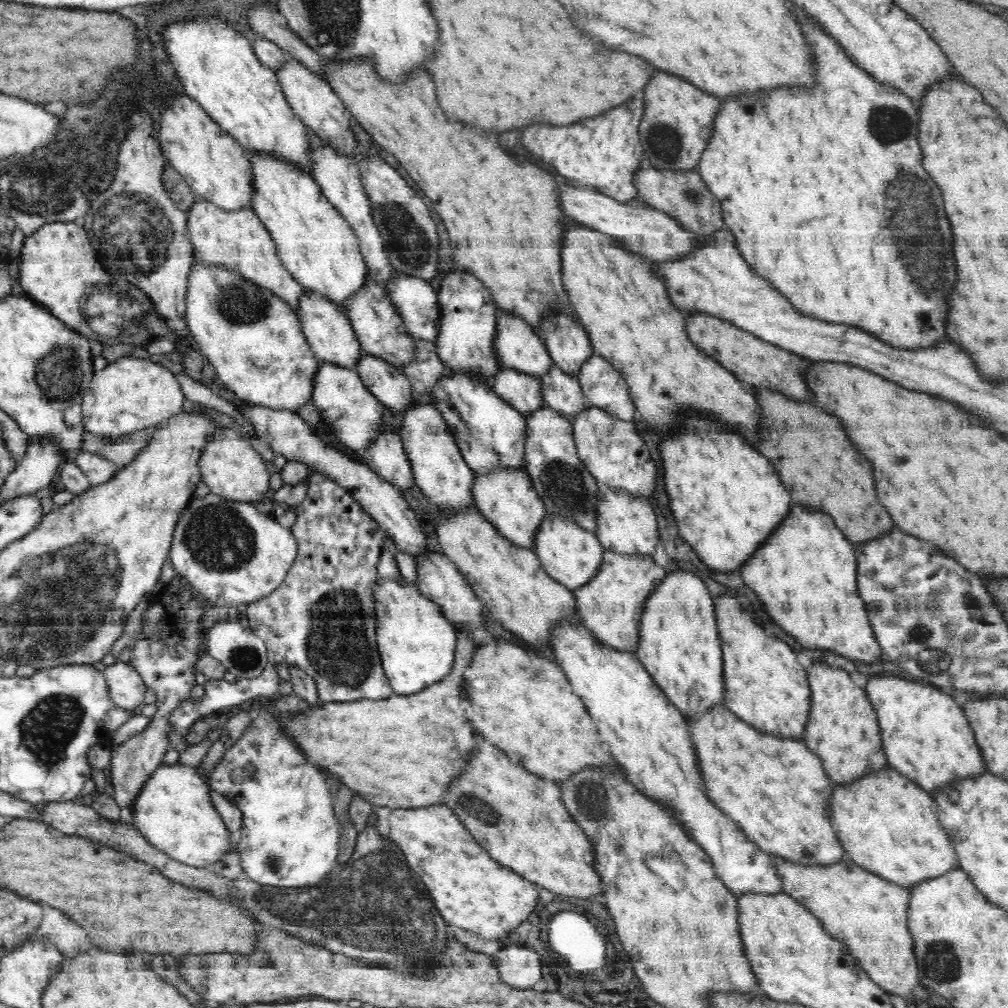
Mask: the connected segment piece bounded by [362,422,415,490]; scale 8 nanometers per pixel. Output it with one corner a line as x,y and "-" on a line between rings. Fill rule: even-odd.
380,422
377,435
365,448
362,460
396,488
406,490
415,482
403,440
388,422

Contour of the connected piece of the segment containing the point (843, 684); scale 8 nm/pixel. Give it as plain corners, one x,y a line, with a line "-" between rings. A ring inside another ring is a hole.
816,662
808,668
807,680
811,707
802,740
808,749
820,756
826,774
832,776
832,780
852,780
852,776
860,780
860,777
866,776
866,768
872,768
872,764
888,764
872,703
866,692
852,682
848,672

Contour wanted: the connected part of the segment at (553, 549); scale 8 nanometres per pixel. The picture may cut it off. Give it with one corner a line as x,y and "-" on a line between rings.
548,512
536,528
533,543
536,545
535,553
543,569
552,579
571,591
587,583
596,574
605,551
596,533
580,527
567,517

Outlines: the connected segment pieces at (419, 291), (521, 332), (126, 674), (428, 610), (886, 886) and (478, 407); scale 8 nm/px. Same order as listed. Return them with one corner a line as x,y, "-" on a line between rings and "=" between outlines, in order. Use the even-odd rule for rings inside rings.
395,272
384,288
412,340
435,342
440,330
441,311
436,290
429,282
=
499,312
495,329
496,338
493,340
493,352
499,359
501,366
530,373
530,375
536,375
538,378
547,375
548,371
555,366
545,342
537,336
536,330
527,320
513,316
512,313
=
115,662
103,670
110,698
116,706
138,711
143,705
146,687
140,672
127,662
=
402,576
399,580
390,577
376,580
372,584
372,595
375,598
377,650
394,694
411,695
445,679
454,664
457,629
443,615
440,605
424,596
414,583
=
780,855
772,856
771,860
775,864
777,875
783,880
784,893
800,901
810,912
814,913
830,936
845,944
850,956
857,960
864,972
876,984
880,984
884,990
898,994
902,998
910,998
912,994
917,993
924,996
924,992
928,992
921,982
918,982
920,978
918,978
917,960
916,955
913,954
913,941
907,925
909,900
912,899
908,889
856,865
848,857
838,863
828,865
804,865
786,860
=
446,368
444,376
433,386
434,405
443,414
450,432
459,444
464,461
472,468
472,472
495,471
494,468
520,467
524,465
525,453
525,417
514,409
494,391
491,381
484,376
472,375
471,372
449,372

